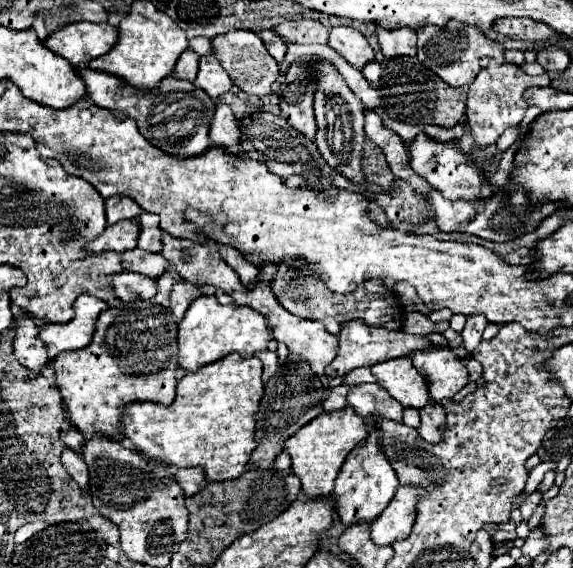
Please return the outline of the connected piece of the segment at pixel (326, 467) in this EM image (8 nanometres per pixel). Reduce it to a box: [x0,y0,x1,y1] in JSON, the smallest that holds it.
[284,406,368,498]

